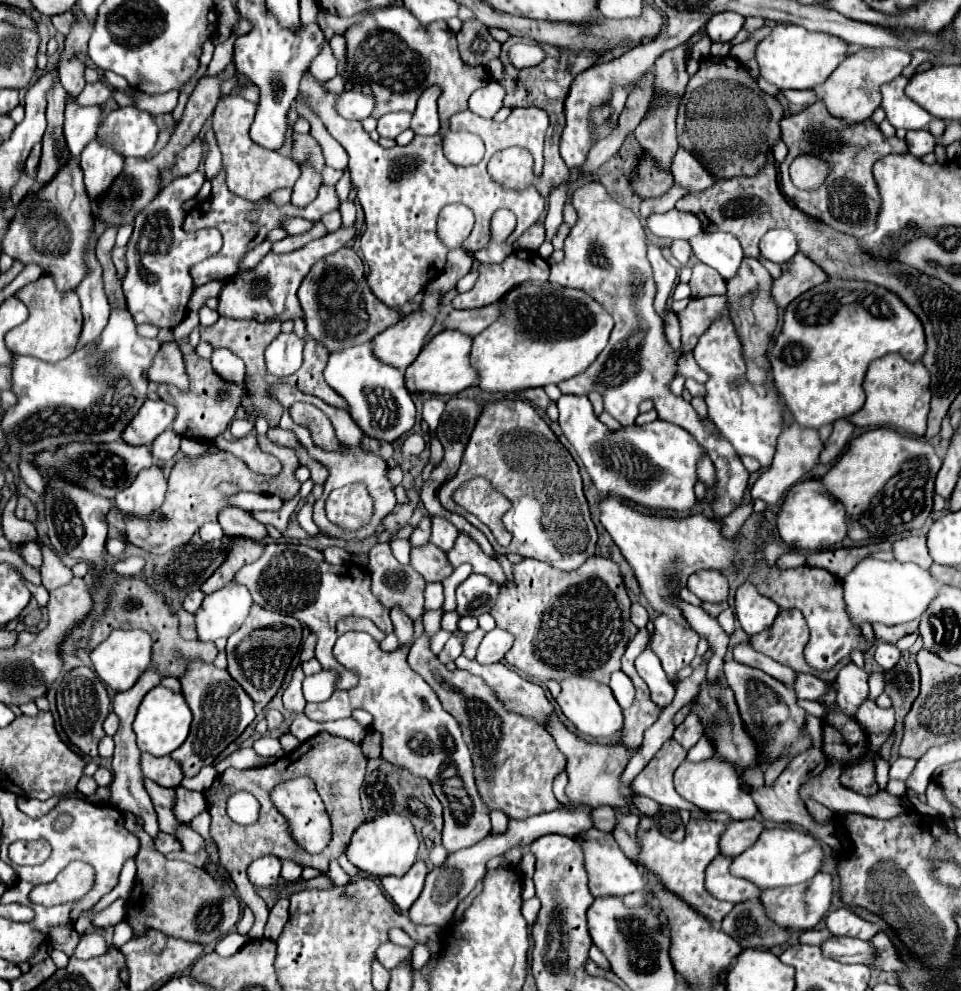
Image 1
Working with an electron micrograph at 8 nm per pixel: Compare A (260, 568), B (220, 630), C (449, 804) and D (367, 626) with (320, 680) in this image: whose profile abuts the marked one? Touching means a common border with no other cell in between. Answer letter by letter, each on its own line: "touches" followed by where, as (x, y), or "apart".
A: touches (337, 672)
B: apart
C: touches (326, 699)
D: apart

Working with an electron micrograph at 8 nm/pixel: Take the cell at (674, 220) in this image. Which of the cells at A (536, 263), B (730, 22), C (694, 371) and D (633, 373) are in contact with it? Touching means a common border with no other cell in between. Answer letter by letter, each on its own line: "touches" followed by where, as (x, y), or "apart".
A: apart
B: apart
C: apart
D: touches (645, 228)

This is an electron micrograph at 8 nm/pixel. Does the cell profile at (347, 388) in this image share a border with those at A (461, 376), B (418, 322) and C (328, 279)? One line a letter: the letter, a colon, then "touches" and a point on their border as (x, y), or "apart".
A: touches (406, 387)
B: touches (382, 361)
C: touches (350, 346)

